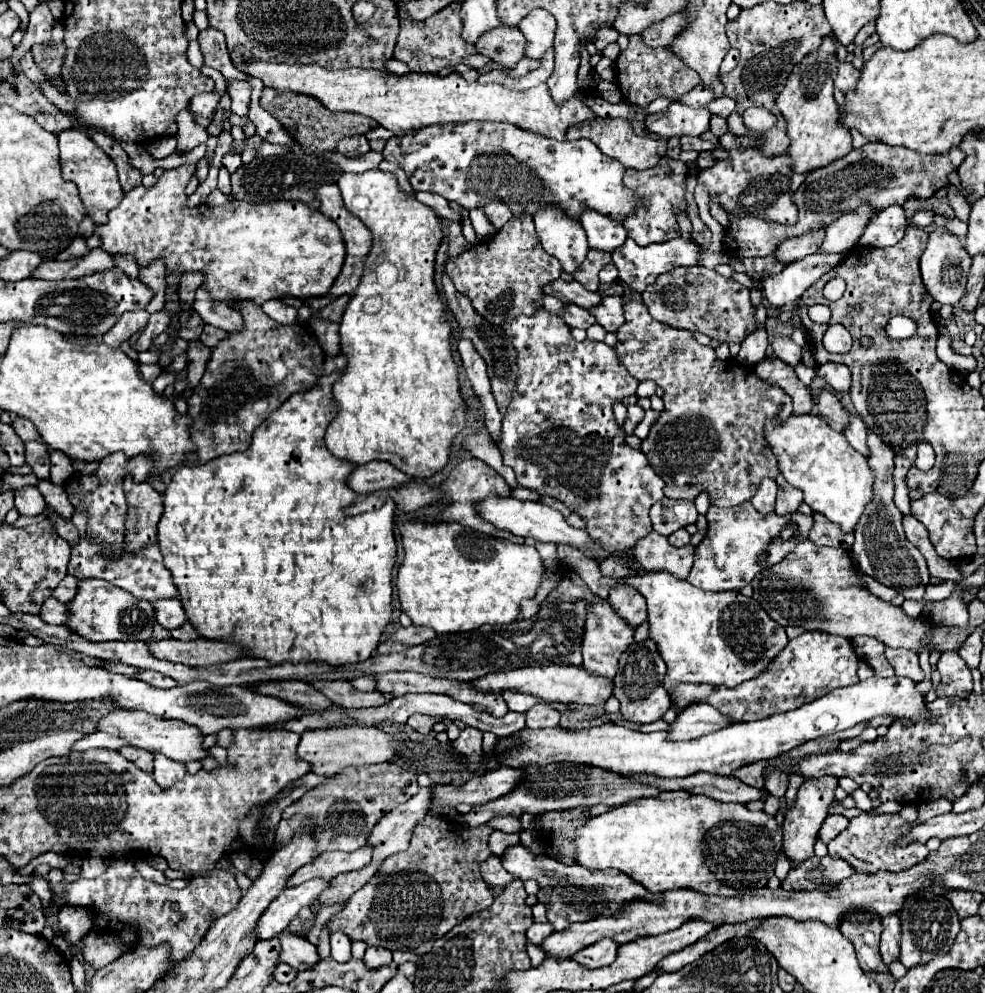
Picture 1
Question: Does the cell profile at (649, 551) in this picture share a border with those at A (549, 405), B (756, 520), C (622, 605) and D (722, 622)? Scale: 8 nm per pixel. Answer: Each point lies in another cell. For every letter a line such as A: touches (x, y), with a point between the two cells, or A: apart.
A: touches (638, 539)
B: touches (692, 563)
C: apart
D: touches (668, 572)

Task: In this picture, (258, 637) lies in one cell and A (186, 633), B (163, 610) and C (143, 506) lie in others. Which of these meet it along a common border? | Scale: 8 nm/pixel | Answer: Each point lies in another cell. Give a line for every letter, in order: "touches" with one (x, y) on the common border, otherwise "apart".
A: touches (194, 627)
B: touches (184, 610)
C: touches (160, 517)

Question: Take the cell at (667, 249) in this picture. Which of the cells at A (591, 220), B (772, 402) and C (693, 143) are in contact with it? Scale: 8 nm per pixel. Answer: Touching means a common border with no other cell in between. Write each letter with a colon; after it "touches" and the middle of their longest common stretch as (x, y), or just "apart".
A: touches (620, 247)
B: touches (634, 289)
C: apart

